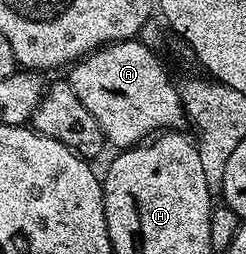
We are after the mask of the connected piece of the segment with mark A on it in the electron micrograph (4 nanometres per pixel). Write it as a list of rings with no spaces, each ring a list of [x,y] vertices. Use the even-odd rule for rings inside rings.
[[[143,40],[115,41],[112,45],[103,45],[86,57],[81,57],[67,70],[66,83],[82,99],[86,111],[94,115],[98,127],[104,133],[104,140],[113,150],[131,149],[159,134],[161,131],[180,131],[185,128],[186,118],[177,82],[168,78],[162,62],[156,58],[157,50],[145,45]]]

